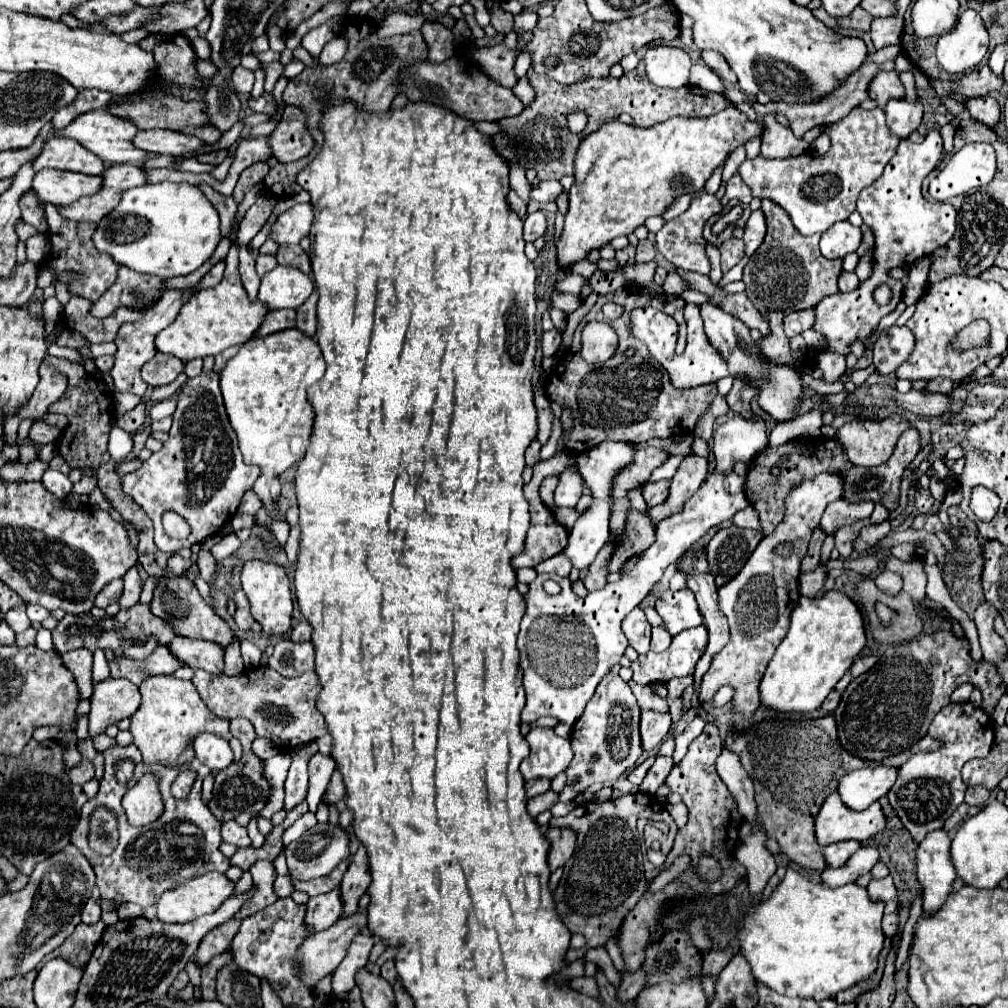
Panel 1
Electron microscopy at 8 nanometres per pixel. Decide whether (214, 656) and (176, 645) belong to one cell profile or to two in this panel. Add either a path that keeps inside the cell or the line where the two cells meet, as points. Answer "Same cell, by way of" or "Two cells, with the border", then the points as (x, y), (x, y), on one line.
Same cell, by way of (195, 647)

